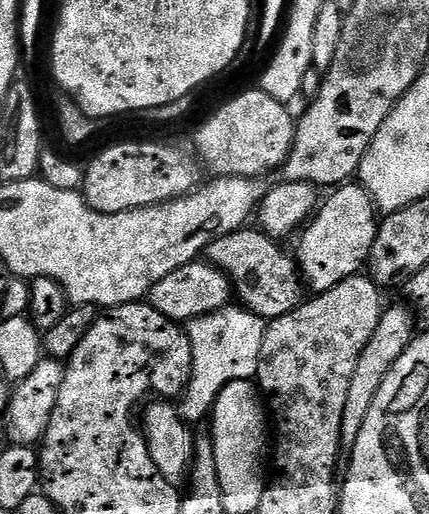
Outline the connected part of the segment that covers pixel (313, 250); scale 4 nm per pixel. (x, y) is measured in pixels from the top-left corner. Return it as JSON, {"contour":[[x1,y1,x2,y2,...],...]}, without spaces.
{"contour":[[347,182,331,192,334,193,321,201,320,207,297,237,298,271,302,273,305,287,314,294,332,290,332,286,344,282,349,276,359,275,367,267,380,223,374,199,361,183]]}

